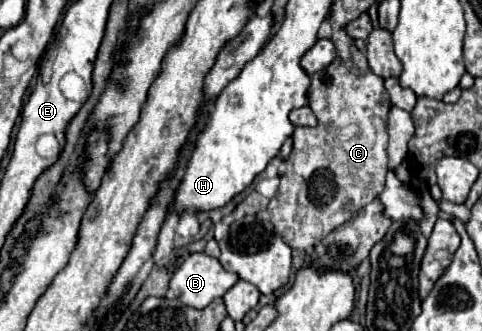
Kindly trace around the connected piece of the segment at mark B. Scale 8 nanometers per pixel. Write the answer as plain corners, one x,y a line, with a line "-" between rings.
203,252
191,254
173,274
166,298
177,298
185,306
205,308
237,284
239,276
227,272
217,258

